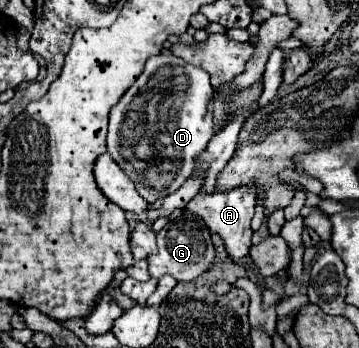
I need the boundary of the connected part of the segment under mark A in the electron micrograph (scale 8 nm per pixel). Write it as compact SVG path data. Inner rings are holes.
M237 187L227 193L211 193L211 195L199 193L185 205L185 209L199 215L203 223L209 227L209 231L223 239L231 261L237 261L249 255L251 235L253 235L251 219L255 215L255 187Z

